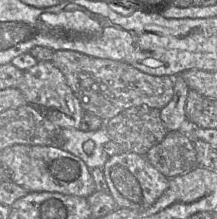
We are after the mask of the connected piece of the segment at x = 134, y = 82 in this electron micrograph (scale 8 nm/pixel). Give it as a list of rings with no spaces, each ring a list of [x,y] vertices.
[[[66,50],[54,51],[50,61],[64,75],[68,86],[79,100],[83,113],[92,113],[102,121],[108,121],[132,107],[147,106],[161,110],[173,97],[173,77],[150,75],[125,62],[88,58]]]

